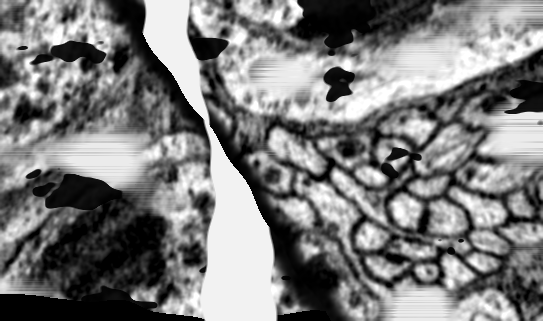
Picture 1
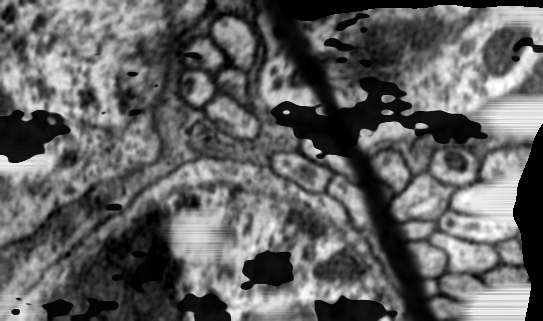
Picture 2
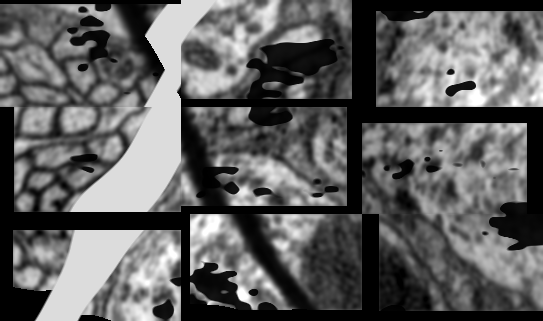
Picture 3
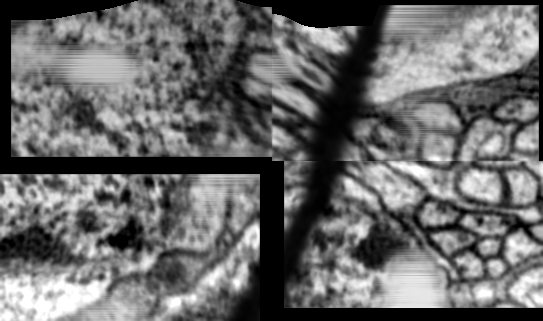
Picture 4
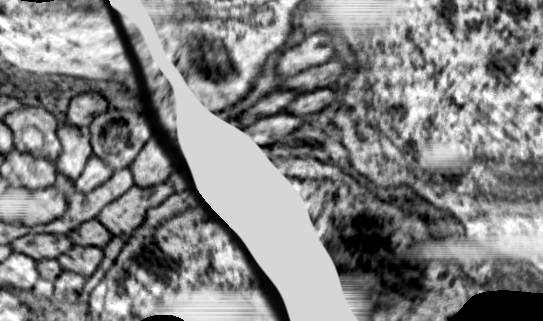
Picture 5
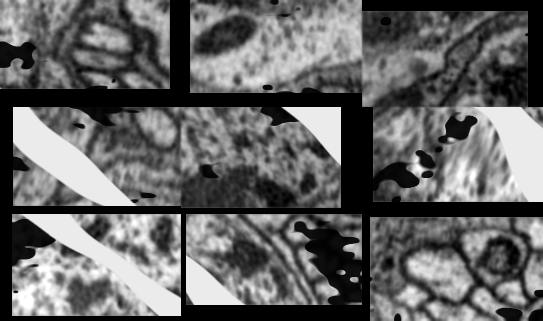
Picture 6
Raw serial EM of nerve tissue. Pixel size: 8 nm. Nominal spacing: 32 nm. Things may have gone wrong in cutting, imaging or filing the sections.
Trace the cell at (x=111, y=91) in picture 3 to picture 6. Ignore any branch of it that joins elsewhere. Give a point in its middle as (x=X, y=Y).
(x=511, y=291)

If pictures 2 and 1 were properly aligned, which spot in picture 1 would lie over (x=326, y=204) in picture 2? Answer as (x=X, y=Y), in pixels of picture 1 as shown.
(x=297, y=206)

